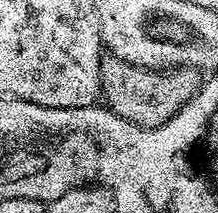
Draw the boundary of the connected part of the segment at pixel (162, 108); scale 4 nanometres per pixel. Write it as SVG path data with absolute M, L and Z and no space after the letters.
M107 54L99 65L101 98L108 110L141 128L157 128L165 124L199 90L201 77L193 66L176 66L169 70L146 70Z

